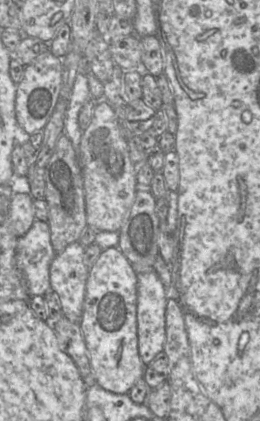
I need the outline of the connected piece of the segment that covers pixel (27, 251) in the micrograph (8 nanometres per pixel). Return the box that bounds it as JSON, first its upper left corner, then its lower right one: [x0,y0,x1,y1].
[16,219,56,296]

